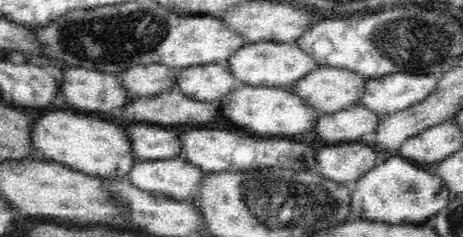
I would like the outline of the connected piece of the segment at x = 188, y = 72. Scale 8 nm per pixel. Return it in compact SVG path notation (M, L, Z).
M220 62L180 68L173 86L192 100L214 105L240 82Z

